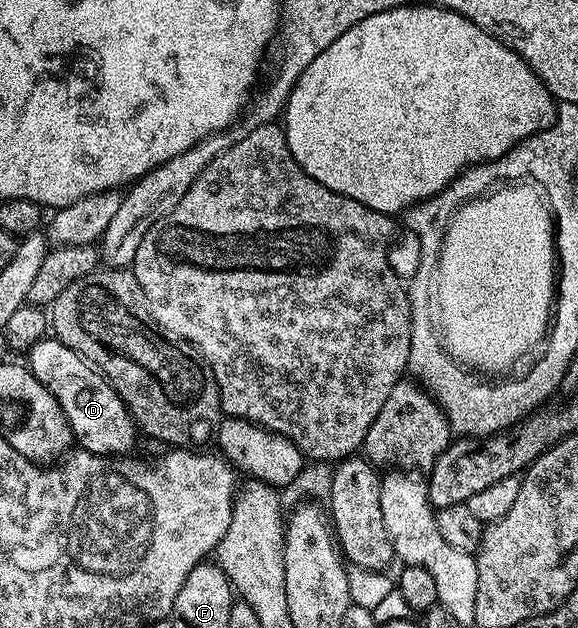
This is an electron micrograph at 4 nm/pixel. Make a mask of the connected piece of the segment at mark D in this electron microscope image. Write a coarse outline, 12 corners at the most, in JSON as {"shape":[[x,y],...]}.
{"shape":[[56,339],[28,368],[60,403],[87,453],[130,455],[140,438],[126,404]]}

